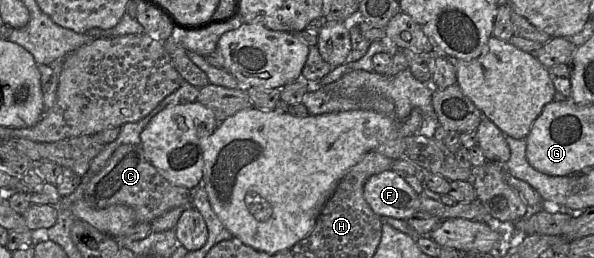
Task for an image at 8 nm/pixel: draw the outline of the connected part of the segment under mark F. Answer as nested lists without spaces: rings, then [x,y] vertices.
[[[391,169],[369,177],[364,184],[363,195],[380,217],[407,220],[419,210],[420,195],[402,175]]]

